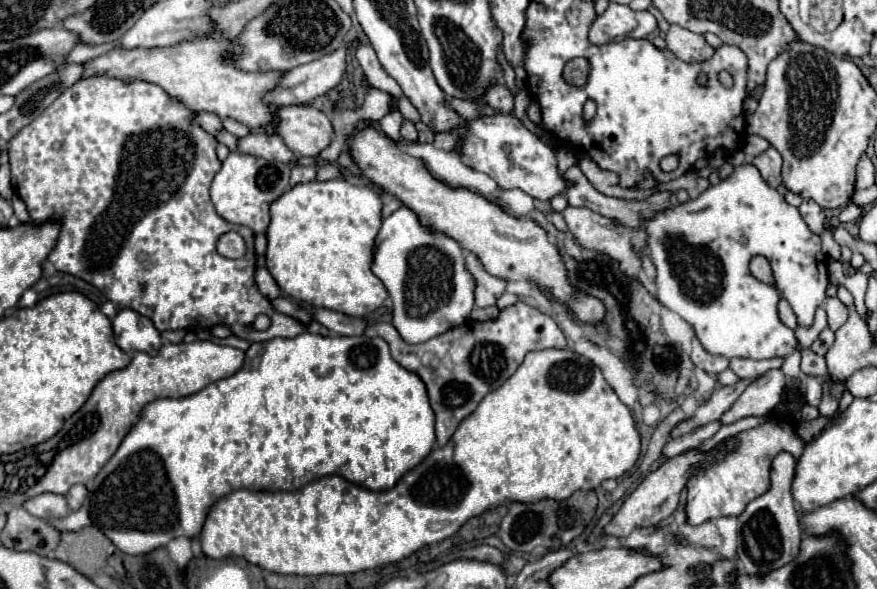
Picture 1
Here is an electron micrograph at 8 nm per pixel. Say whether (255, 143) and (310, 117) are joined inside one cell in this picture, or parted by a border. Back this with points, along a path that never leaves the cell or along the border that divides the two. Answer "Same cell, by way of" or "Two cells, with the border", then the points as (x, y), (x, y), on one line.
Two cells, with the border (271, 131), (280, 136), (280, 138), (282, 138), (282, 140), (284, 141), (284, 144), (286, 144), (286, 146), (299, 159)

